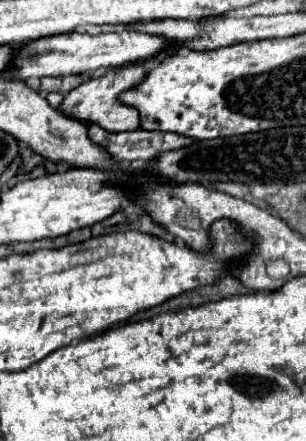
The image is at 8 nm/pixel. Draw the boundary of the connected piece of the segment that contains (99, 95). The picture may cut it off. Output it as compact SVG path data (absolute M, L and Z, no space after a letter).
M125 66L125 68L111 68L107 70L105 76L89 80L77 88L73 88L61 102L61 106L57 108L63 116L79 120L79 122L87 122L87 124L97 124L107 132L125 132L125 130L137 130L139 128L139 116L137 110L129 108L129 106L121 106L117 96L119 92L137 86L143 78L145 78L147 70L143 66Z

